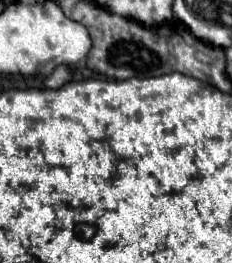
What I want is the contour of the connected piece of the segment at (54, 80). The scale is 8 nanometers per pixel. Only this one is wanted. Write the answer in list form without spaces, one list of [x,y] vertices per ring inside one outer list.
[[[56,67],[54,69],[54,73],[44,81],[44,87],[46,89],[60,89],[64,83],[68,83],[72,79],[72,73],[70,73],[70,69],[68,67]]]

